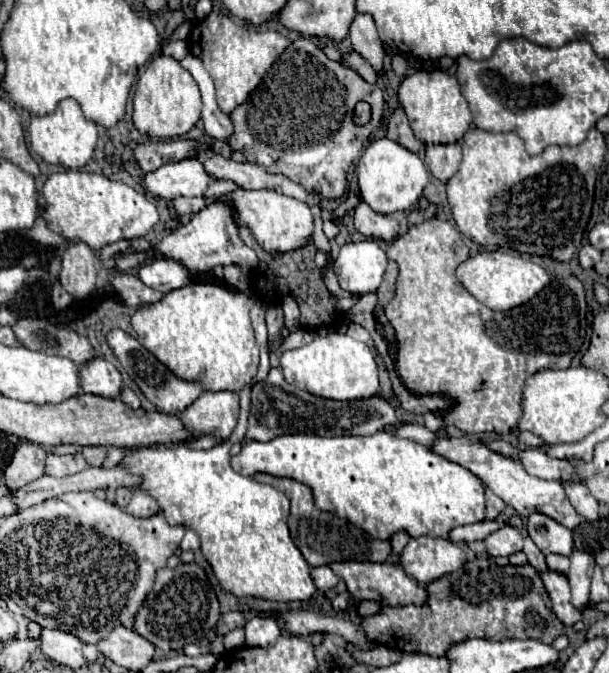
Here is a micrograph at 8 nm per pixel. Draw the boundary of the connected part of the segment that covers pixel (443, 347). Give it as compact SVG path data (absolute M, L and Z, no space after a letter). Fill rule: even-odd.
M365 202L355 208L353 214L355 230L367 238L385 240L389 244L387 258L395 260L399 266L399 276L395 282L395 298L385 306L385 314L397 334L397 374L405 388L419 396L443 394L451 398L451 408L445 414L445 426L459 428L465 434L507 434L517 428L521 420L521 394L525 378L549 370L549 368L569 368L573 356L583 346L585 338L585 288L575 278L553 278L531 304L515 308L507 314L493 312L481 302L477 302L457 278L457 266L465 262L471 252L461 240L461 232L453 228L447 220L429 218L421 224L409 226L401 234L401 226L391 216L381 216L373 212ZM509 322L509 328L501 330L501 324Z

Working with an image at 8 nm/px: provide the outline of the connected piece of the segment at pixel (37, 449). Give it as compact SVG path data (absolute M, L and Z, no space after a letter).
M19 442L11 464L5 468L5 486L9 492L17 492L29 482L45 476L47 450L33 442Z

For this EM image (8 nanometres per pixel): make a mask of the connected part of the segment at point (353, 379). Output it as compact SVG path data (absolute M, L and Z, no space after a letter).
M329 334L315 336L311 344L305 344L297 350L285 350L281 354L281 368L289 384L299 386L321 398L331 400L353 400L353 398L371 398L379 392L377 362L369 352L367 344L353 340L347 334Z

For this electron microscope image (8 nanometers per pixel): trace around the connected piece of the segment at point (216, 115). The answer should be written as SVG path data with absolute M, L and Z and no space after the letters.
M187 54L181 60L181 66L191 72L191 76L195 78L195 82L197 82L197 86L201 90L201 98L203 98L201 118L205 122L205 134L211 136L211 138L227 142L229 136L233 134L233 122L225 112L219 110L219 106L215 102L215 86L213 86L213 80L211 80L209 72L201 64L201 60L191 56L191 54Z

